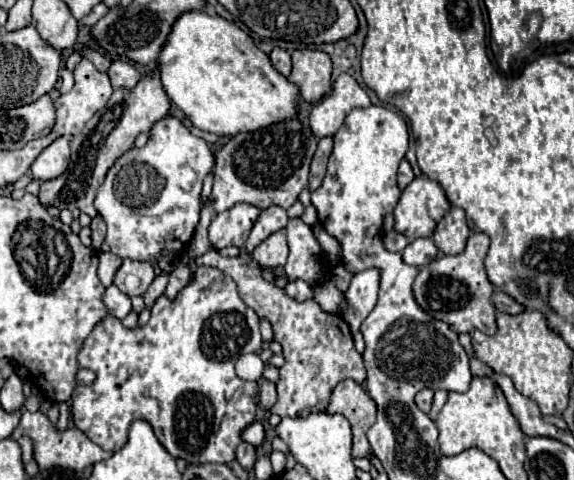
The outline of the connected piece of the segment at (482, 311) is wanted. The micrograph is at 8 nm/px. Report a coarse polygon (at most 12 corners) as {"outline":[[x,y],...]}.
{"outline":[[489,236],[435,258],[413,282],[421,310],[453,332],[495,334]]}

